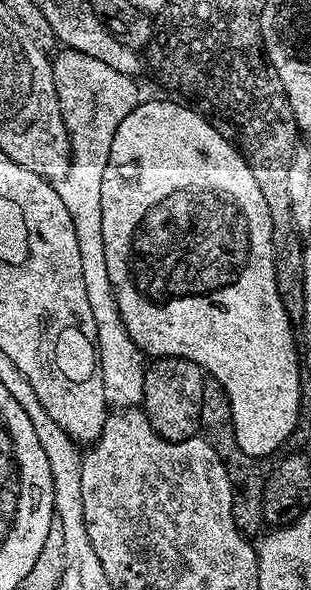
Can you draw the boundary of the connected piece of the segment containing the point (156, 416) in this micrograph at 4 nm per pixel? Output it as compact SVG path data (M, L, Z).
M179 356L155 359L147 367L144 378L144 398L140 405L152 430L165 440L190 440L199 435L202 426L202 399L207 377L196 362Z

